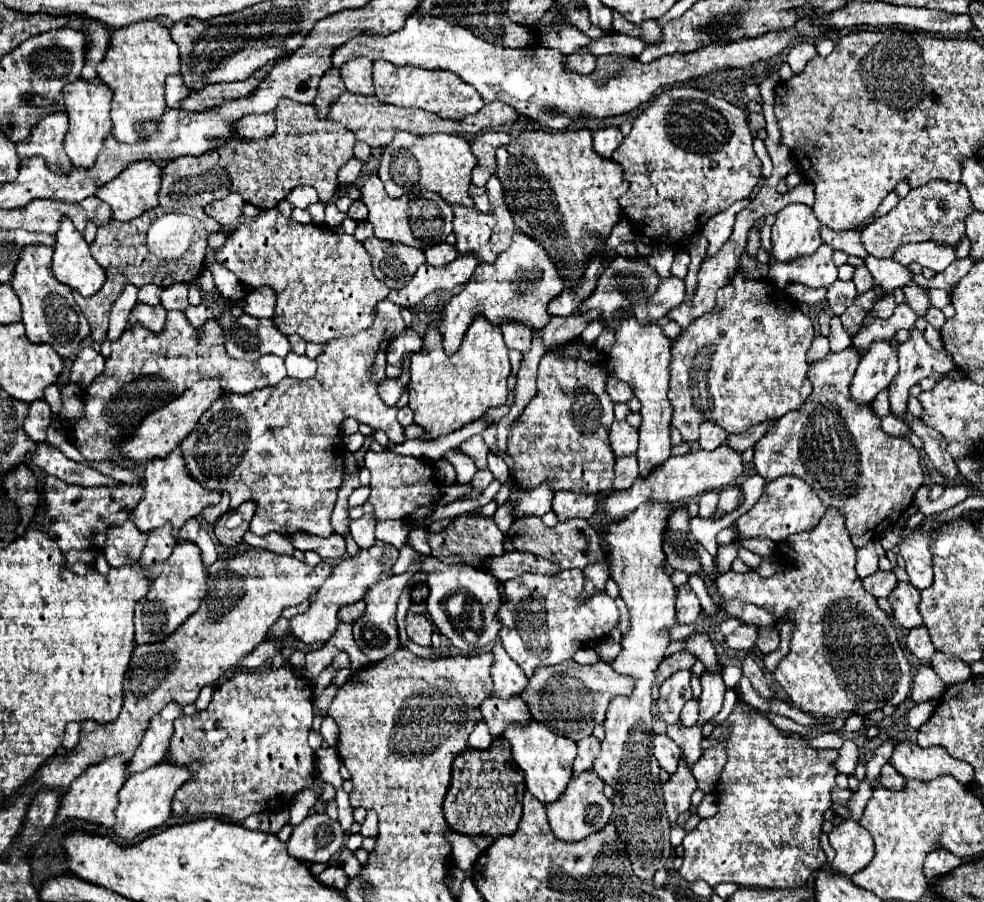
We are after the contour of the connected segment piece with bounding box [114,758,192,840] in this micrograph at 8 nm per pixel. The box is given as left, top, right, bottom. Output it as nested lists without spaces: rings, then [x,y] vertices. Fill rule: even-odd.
[[[164,758],[162,762],[158,762],[156,766],[132,774],[122,790],[118,792],[118,808],[116,808],[116,824],[114,824],[114,832],[118,836],[122,836],[124,840],[132,840],[136,834],[146,832],[150,828],[158,828],[162,826],[170,814],[172,814],[172,798],[176,794],[176,790],[192,776],[190,768],[186,764],[176,764],[176,762],[168,762],[168,758]]]

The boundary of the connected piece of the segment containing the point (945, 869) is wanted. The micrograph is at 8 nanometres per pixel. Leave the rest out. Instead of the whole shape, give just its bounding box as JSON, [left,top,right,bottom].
[924,848,962,882]

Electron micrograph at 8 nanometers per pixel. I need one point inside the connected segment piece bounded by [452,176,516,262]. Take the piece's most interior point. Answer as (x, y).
(488, 234)

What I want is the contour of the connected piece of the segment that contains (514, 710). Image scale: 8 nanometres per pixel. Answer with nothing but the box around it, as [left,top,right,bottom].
[480,694,532,738]

